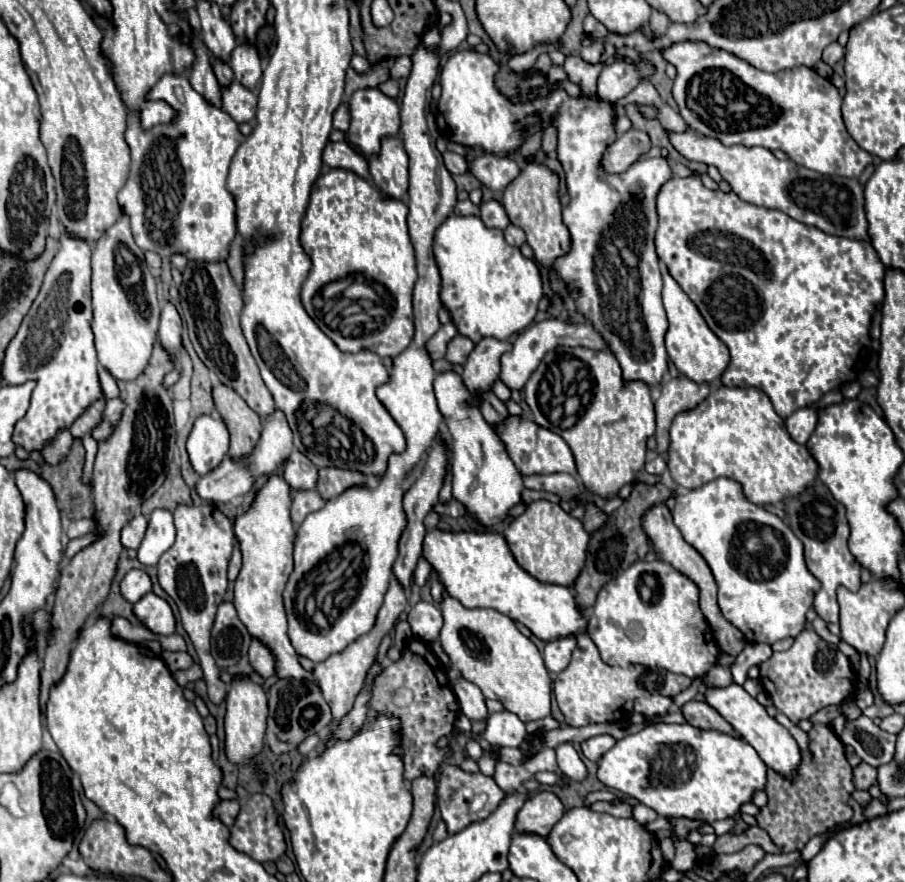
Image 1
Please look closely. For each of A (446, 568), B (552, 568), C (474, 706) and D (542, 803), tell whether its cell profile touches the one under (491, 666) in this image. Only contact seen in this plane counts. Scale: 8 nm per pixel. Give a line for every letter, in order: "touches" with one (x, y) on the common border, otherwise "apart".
A: touches (478, 607)
B: apart
C: touches (474, 685)
D: apart

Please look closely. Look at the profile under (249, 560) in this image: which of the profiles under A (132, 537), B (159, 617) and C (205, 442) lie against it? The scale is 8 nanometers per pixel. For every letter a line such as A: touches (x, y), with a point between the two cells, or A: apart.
A: apart
B: apart
C: apart

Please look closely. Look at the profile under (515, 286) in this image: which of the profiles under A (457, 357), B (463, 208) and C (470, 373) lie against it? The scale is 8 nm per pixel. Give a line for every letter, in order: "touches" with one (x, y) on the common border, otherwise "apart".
A: touches (466, 337)
B: touches (465, 215)
C: touches (494, 339)

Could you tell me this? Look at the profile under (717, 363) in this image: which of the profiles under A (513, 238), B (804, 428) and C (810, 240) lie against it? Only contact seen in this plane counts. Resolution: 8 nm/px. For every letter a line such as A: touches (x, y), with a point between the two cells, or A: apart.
A: apart
B: apart
C: touches (702, 317)

